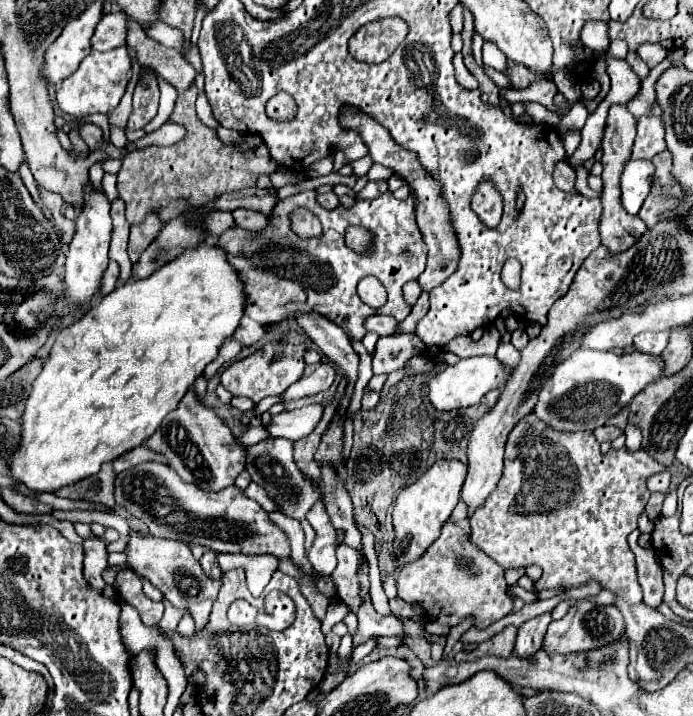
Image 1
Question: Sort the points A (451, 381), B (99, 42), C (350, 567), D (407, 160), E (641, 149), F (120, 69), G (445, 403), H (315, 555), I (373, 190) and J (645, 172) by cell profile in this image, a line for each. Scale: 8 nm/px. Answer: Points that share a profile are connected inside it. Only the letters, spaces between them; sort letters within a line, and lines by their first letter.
A G
B
C
D
E
F
H
I
J

